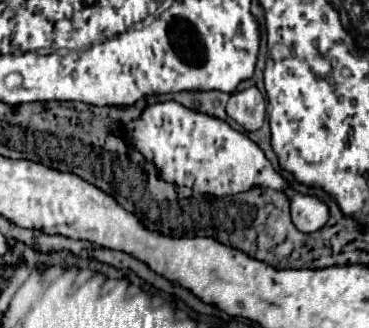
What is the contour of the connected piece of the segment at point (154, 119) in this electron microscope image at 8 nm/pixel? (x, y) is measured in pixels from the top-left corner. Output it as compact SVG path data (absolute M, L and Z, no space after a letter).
M175 101L147 107L145 113L125 129L125 141L133 141L153 165L161 169L165 181L187 185L199 193L217 197L233 195L249 189L249 185L265 185L285 193L291 201L291 221L303 233L315 233L329 221L329 207L317 195L301 195L283 179L263 155L263 151L243 133L231 129L225 121L191 111Z

